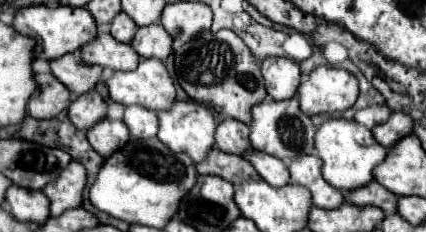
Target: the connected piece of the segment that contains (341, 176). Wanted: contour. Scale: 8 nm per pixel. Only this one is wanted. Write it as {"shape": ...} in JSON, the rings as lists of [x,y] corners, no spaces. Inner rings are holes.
{"shape":[[[345,118],[327,120],[315,134],[315,148],[319,152],[319,158],[323,160],[323,178],[333,188],[343,192],[351,192],[369,184],[373,180],[373,170],[387,156],[387,148],[373,138],[373,132],[369,128]]]}

